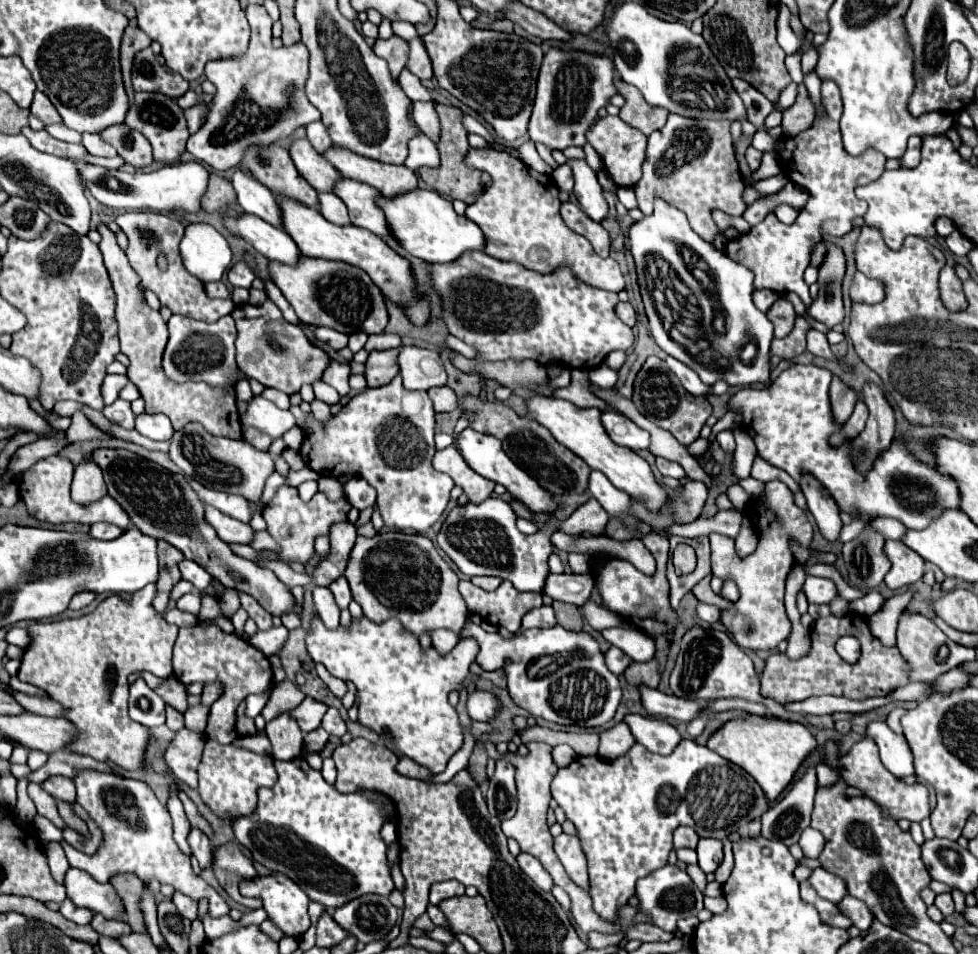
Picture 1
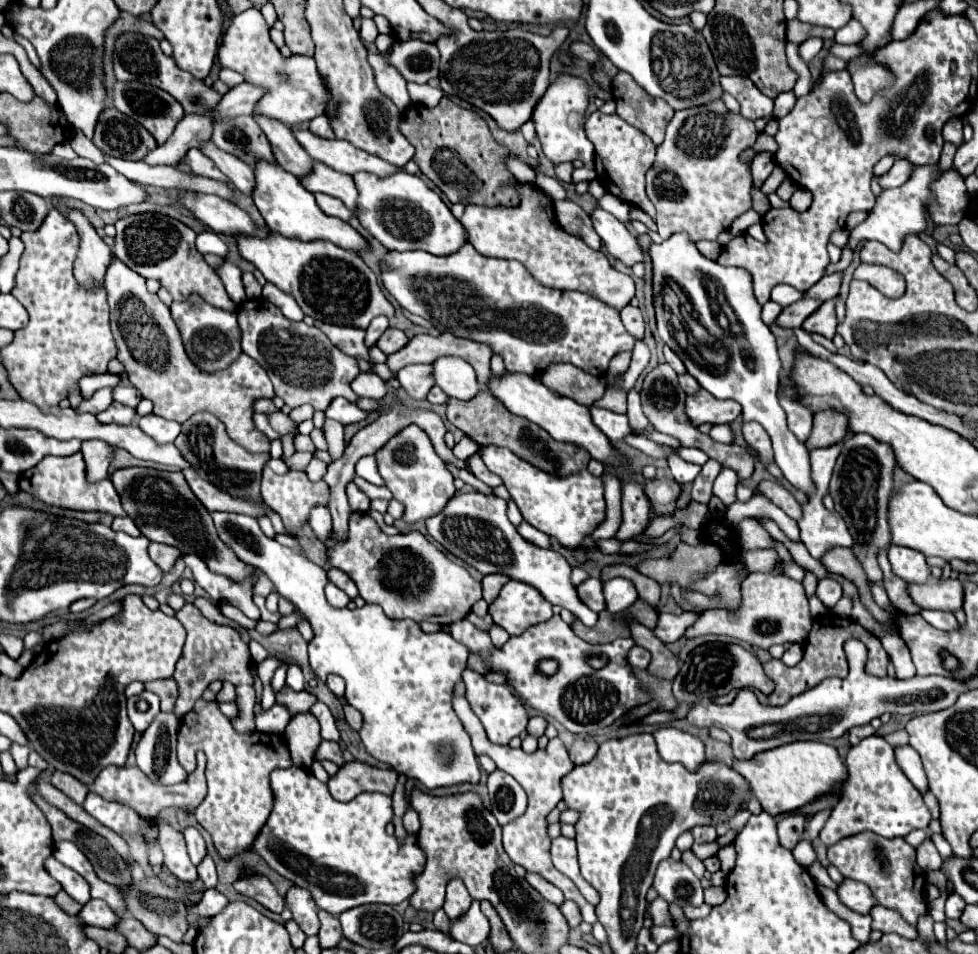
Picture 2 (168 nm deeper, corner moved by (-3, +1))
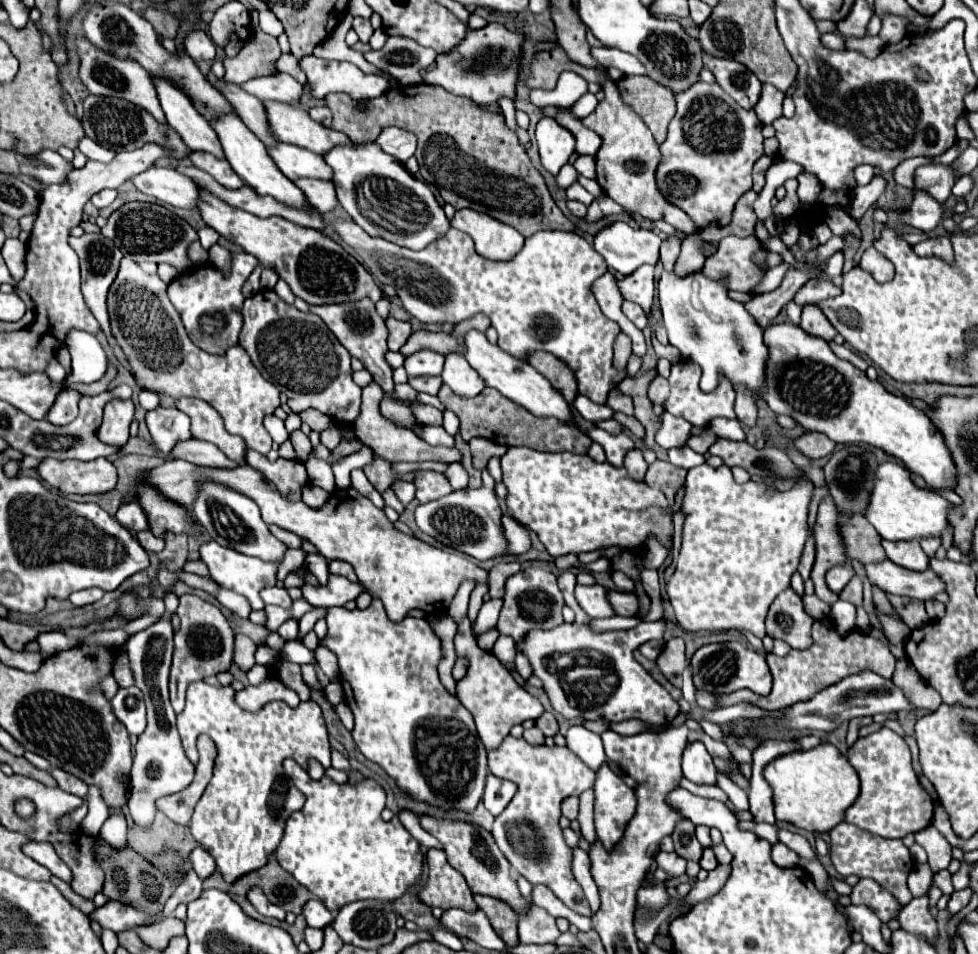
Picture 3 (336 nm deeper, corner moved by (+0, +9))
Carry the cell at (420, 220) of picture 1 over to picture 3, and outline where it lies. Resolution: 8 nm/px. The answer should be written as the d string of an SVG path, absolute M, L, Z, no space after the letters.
M373 144L335 146L325 154L325 162L333 166L333 184L339 204L365 232L385 238L393 244L421 250L445 236L451 228L441 204L435 200L427 184L417 180L397 158L385 154Z

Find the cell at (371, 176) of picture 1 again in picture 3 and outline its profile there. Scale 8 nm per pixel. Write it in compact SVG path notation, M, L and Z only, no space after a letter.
M265 102L269 124L279 142L307 148L315 154L327 154L333 146L353 144L349 136L313 122L305 110L281 102Z

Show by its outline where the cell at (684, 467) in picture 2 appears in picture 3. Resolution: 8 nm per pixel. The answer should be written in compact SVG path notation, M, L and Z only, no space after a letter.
M671 448L669 450L669 462L673 466L679 466L679 468L693 468L693 466L699 466L705 462L705 458L697 452L693 452L691 448Z

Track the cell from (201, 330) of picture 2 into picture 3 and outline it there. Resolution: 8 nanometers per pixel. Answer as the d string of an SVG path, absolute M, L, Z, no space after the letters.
M239 252L239 254L233 254L233 268L229 276L223 276L219 270L215 270L209 264L201 264L201 266L195 266L195 270L191 272L181 274L169 284L169 300L179 312L189 338L201 350L209 354L223 354L227 348L237 344L237 336L243 322L241 306L245 300L241 286L257 264L259 262L255 256L247 252Z

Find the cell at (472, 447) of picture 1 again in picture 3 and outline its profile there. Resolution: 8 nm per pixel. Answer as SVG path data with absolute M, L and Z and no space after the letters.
M517 446L517 448L507 448L507 452L501 456L501 470L503 470L503 484L507 486L507 508L511 510L511 514L523 522L529 530L533 530L539 540L545 544L547 552L557 558L557 556L563 556L563 554L569 554L569 552L589 552L589 550L597 550L597 548L607 548L607 546L621 546L621 548L627 548L627 550L635 550L639 552L643 548L643 542L647 538L649 532L653 532L667 548L669 548L669 540L671 540L671 532L673 532L673 526L671 526L671 506L667 504L665 500L665 494L659 492L659 490L653 490L649 488L645 482L635 482L627 476L627 470L625 468L613 468L611 464L607 462L593 462L593 458L589 458L587 454L585 456L577 456L577 454L543 454L543 452L537 452L537 450L531 450L531 448L525 448L525 446Z

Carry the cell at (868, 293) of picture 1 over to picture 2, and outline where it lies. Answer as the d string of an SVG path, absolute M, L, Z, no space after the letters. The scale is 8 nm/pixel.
M862 262L856 268L854 278L868 282L870 286L880 290L888 298L898 298L906 290L904 276L900 272L896 272L896 270L892 270L892 268L886 268L886 266L872 266L872 264Z

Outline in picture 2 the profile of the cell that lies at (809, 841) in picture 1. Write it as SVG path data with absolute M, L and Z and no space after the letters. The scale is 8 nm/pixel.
M868 736L852 746L846 756L846 766L848 780L844 784L844 794L820 830L820 840L826 846L860 832L874 832L884 838L904 838L916 828L928 828L930 810L926 808L922 794L896 764L894 749L882 736Z

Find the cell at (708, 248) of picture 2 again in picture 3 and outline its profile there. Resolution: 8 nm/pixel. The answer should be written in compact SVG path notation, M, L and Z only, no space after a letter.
M695 232L695 234L685 238L675 268L677 268L679 274L691 274L691 270L701 270L703 264L705 264L703 238Z

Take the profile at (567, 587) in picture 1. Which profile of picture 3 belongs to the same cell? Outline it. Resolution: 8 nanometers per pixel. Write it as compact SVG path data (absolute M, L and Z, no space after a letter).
M607 590L607 600L613 606L617 616L635 616L639 602L633 594L625 594L625 592L617 592L617 590Z

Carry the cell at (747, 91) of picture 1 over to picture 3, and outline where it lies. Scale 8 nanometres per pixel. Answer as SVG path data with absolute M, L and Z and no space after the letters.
M703 54L703 56L705 56L705 66L715 74L717 84L729 96L733 96L733 100L741 108L749 110L759 102L761 82L747 66L741 66L739 62L733 62L727 58L713 58L707 54Z

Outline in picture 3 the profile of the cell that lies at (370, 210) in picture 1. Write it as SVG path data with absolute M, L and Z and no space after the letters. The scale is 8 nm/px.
M277 144L267 150L275 160L277 168L291 180L299 178L317 178L317 180L333 180L333 168L321 158L305 148L297 148L293 144Z

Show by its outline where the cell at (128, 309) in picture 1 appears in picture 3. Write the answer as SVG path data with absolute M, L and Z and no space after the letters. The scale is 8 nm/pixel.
M123 258L119 274L109 288L107 310L111 332L125 352L141 390L157 394L165 408L173 408L175 402L185 396L201 398L223 416L229 434L241 436L245 444L259 454L271 450L273 440L263 428L263 416L279 406L277 386L261 376L241 346L233 346L221 356L209 356L195 346L167 298L167 284L163 284L159 276L149 276L133 260Z

